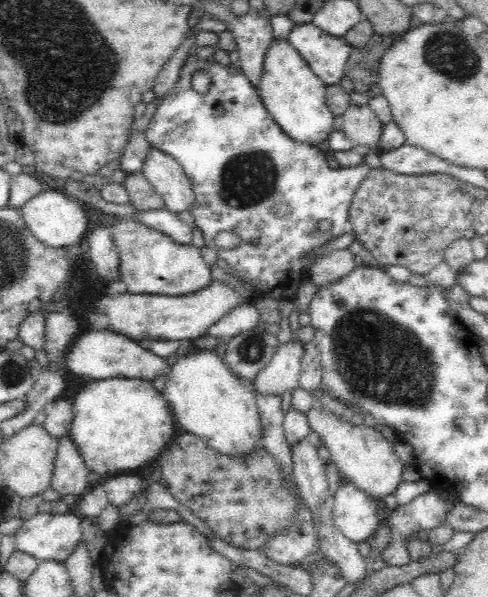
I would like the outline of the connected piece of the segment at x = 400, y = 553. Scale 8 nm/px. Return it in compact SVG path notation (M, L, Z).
M434 488L415 497L407 505L397 506L387 524L391 524L391 543L383 550L381 558L388 566L403 566L410 563L406 544L408 538L416 538L419 531L429 531L446 523L446 513L451 505L440 496L440 489Z

